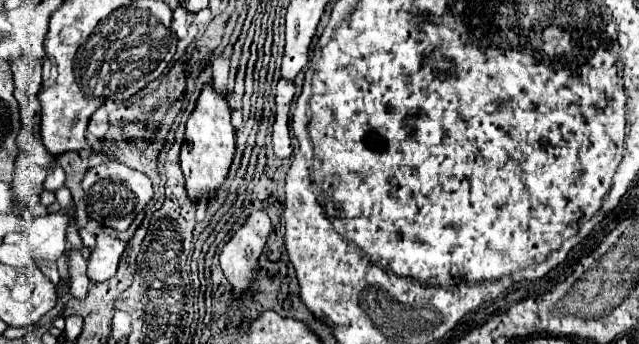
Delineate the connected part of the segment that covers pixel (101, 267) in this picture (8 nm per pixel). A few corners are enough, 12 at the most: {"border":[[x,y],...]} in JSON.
{"border":[[97,234],[87,264],[93,282],[115,276],[125,242]]}

